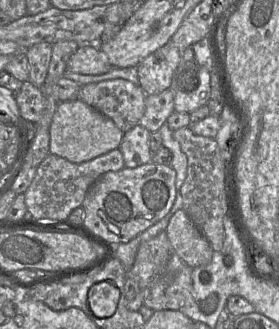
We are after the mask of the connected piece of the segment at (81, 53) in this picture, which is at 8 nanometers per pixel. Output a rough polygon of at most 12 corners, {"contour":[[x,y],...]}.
{"contour":[[79,44],[67,70],[101,75],[112,67],[96,44]]}

